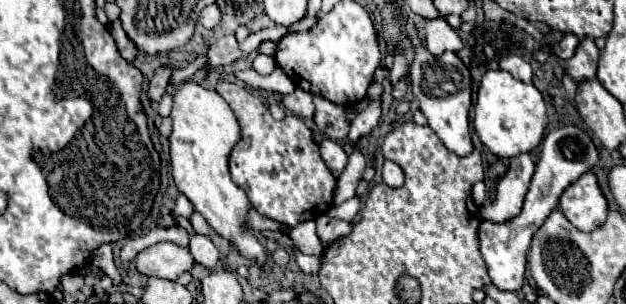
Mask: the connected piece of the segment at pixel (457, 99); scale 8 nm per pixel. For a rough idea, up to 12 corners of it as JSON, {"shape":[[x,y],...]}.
{"shape":[[415,35],[409,81],[429,127],[459,157],[473,151],[471,75]]}

